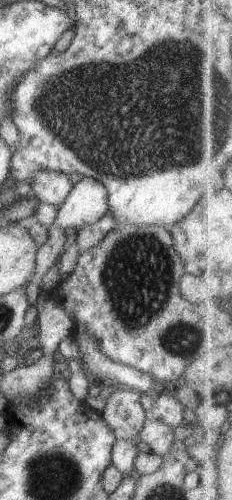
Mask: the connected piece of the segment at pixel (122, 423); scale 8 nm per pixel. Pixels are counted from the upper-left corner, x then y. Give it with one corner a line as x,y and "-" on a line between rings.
134,389
117,390
105,401
101,415
117,440
136,438
149,417
140,403
140,397
141,393

